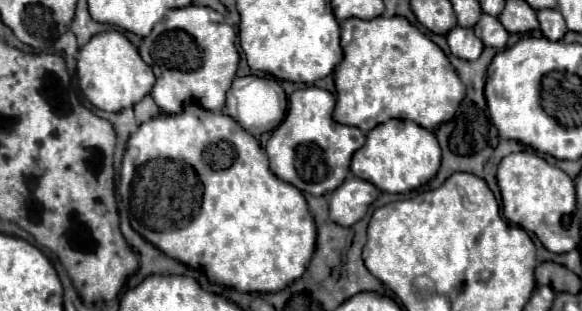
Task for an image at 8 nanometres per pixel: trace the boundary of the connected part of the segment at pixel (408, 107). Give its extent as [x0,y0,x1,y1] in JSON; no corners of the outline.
[333,17,465,133]

